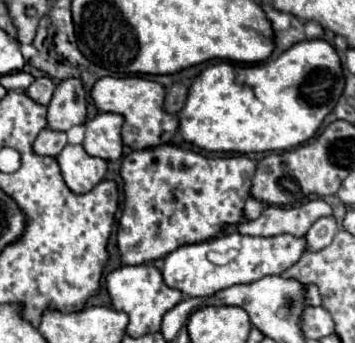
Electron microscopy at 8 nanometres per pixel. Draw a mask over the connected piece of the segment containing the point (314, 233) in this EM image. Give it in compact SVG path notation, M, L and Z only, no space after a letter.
M333 216L319 218L311 226L311 230L307 230L307 234L305 234L305 238L307 238L307 252L315 252L315 250L321 250L327 244L331 244L335 232L337 232L337 222L335 222Z

